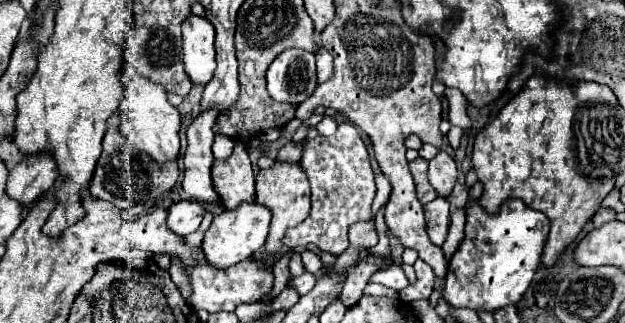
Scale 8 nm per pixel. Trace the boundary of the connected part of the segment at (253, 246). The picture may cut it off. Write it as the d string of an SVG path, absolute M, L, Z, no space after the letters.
M243 202L235 210L223 210L219 216L213 218L209 230L205 232L205 240L201 244L205 258L209 264L219 268L229 268L249 256L253 256L267 240L269 234L269 222L271 222L271 210L267 206L261 206L257 202Z

